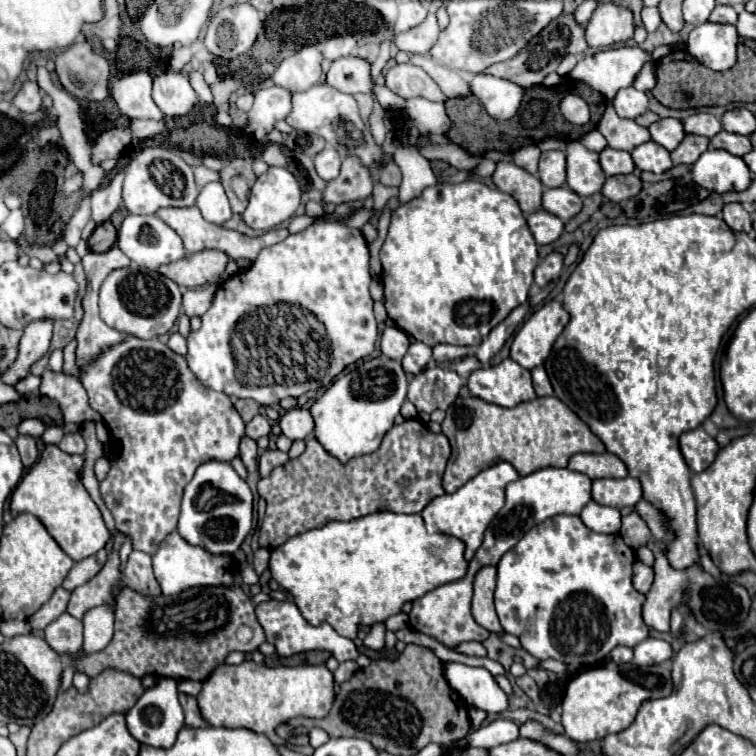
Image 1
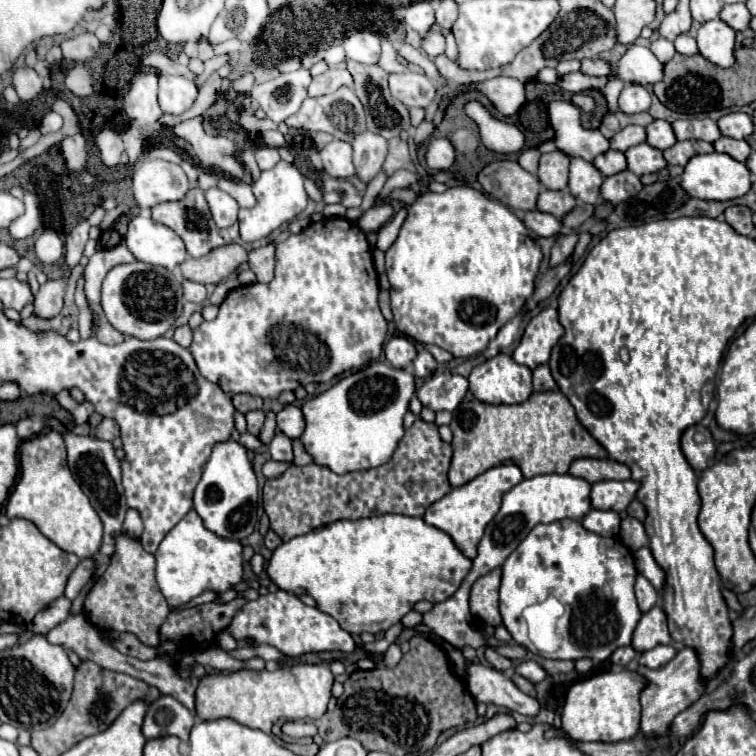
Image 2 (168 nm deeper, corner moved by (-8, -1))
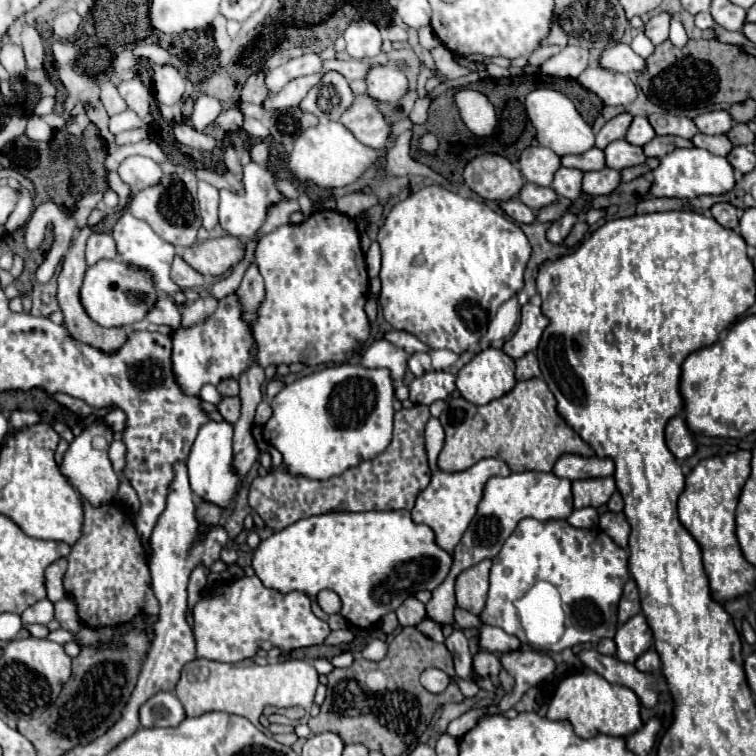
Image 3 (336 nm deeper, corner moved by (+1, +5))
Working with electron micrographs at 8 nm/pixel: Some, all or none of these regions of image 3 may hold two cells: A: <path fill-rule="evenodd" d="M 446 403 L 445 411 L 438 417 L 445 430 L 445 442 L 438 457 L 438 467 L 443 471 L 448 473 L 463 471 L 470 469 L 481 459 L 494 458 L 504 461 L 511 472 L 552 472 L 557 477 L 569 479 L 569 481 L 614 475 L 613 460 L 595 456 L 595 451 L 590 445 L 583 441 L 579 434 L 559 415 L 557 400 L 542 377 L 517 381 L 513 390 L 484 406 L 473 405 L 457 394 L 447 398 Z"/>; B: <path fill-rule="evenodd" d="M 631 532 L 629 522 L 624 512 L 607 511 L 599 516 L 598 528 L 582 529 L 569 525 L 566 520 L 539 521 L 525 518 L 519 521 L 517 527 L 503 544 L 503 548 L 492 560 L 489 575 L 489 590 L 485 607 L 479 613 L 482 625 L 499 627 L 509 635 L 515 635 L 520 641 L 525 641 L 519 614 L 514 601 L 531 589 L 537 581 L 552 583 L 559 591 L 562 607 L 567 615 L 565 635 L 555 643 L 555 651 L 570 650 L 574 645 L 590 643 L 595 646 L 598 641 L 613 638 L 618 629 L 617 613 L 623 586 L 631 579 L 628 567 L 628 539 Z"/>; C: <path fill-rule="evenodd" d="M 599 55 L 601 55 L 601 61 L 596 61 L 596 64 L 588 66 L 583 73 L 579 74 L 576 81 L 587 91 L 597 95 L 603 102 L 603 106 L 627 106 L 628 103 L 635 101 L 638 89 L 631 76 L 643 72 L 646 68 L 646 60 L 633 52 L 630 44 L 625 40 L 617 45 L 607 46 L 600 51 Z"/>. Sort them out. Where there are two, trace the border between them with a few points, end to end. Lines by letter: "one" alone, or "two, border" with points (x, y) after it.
A: two, border (594, 456), (564, 453), (554, 463), (552, 471)
B: two, border (598, 528), (613, 540), (627, 550)
C: two, border (596, 64), (610, 70), (625, 72), (631, 75)

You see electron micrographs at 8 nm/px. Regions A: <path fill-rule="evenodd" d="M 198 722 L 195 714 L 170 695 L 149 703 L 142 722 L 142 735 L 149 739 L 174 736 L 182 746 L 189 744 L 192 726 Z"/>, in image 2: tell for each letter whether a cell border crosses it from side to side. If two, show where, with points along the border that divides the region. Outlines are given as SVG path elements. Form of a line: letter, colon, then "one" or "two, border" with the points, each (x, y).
A: one

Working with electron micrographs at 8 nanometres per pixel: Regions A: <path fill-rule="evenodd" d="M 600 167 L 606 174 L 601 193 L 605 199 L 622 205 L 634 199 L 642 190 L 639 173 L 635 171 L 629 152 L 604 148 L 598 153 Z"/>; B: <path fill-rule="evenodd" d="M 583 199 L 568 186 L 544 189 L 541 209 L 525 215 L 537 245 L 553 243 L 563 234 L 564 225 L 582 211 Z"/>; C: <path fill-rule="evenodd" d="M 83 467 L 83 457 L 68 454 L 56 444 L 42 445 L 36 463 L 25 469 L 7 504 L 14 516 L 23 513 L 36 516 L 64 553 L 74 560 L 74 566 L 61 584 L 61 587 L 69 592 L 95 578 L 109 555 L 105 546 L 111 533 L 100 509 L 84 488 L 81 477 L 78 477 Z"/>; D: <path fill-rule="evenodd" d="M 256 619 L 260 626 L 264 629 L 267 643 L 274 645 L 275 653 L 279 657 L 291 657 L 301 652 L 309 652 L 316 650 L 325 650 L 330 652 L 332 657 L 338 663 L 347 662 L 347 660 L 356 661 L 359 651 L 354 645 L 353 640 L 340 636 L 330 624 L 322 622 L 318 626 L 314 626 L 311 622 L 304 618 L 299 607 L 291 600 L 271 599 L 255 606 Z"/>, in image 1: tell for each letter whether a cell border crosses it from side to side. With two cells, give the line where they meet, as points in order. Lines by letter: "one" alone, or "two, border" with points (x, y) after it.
A: two, border (635, 172), (620, 173), (606, 177)
B: two, border (541, 209), (543, 208), (553, 213), (564, 223)
C: two, border (104, 549), (100, 549), (92, 555), (74, 562)
D: one

